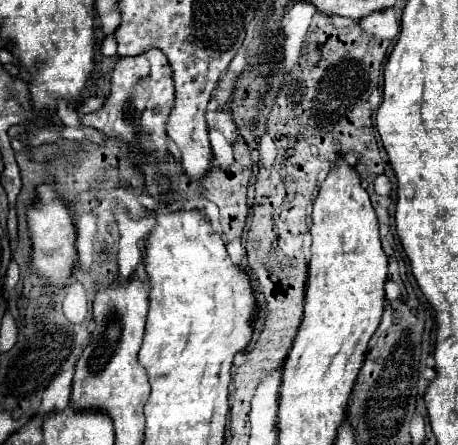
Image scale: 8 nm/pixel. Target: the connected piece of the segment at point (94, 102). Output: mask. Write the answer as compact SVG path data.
M88 97L86 101L82 101L82 105L78 107L78 113L90 113L90 111L98 111L104 105L104 97Z

